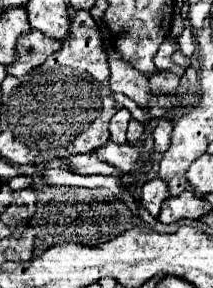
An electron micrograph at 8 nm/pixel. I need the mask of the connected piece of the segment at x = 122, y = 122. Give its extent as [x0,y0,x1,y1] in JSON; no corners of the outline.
[109,109,131,143]

